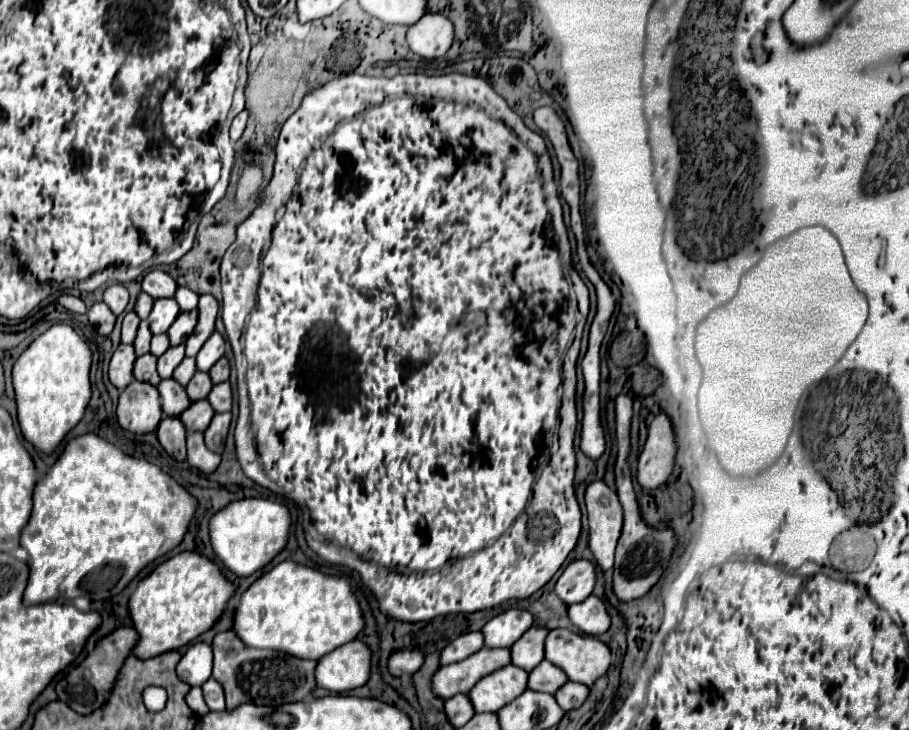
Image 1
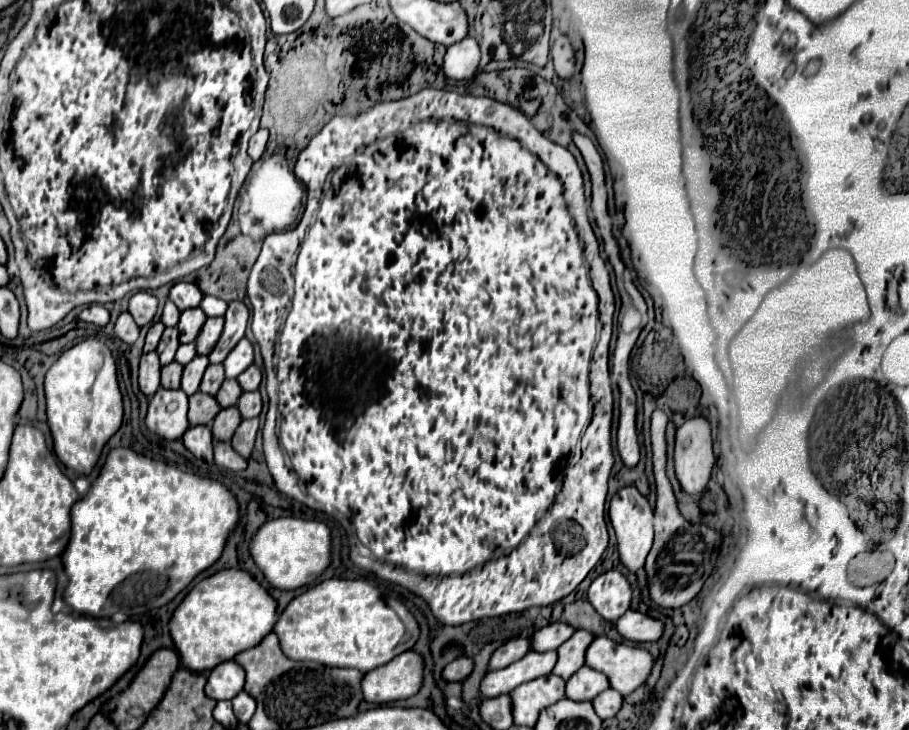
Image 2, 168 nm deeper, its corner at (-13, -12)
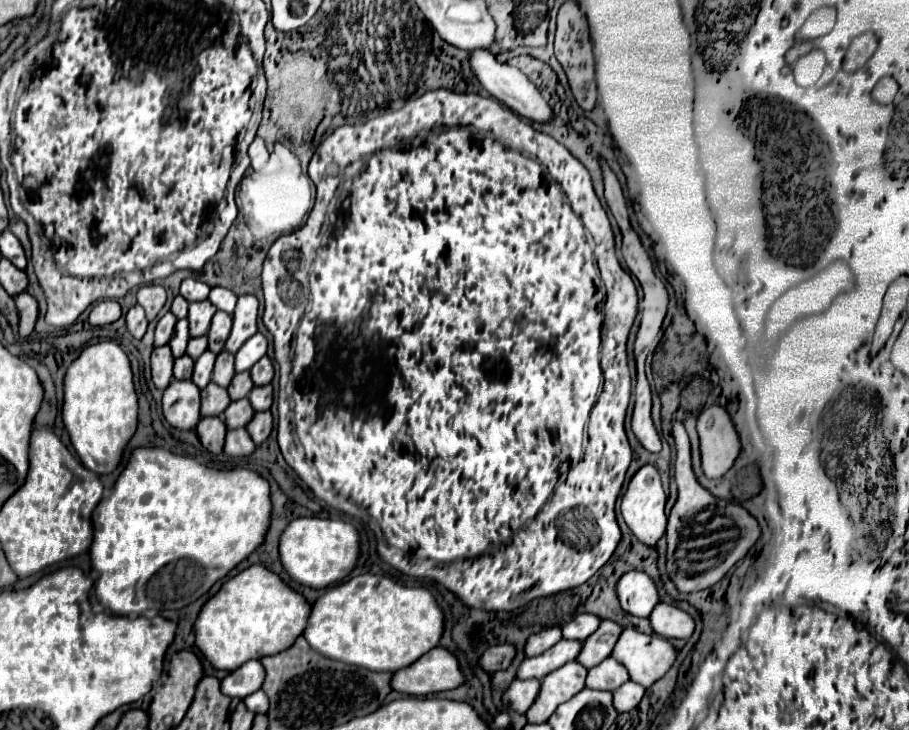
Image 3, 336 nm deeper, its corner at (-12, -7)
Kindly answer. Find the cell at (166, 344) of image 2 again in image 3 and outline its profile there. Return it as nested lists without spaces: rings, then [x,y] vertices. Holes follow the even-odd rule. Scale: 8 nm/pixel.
[[[180,319],[178,325],[176,325],[176,331],[174,331],[174,337],[170,341],[170,347],[172,347],[172,353],[174,357],[182,357],[186,353],[186,345],[190,341],[190,333],[188,333],[188,319]]]

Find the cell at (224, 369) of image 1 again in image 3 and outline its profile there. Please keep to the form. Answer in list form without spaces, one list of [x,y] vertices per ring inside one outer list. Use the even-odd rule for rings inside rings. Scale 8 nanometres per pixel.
[[[262,357],[252,369],[252,379],[256,385],[264,385],[264,383],[270,383],[274,379],[274,365],[270,361],[270,357]]]

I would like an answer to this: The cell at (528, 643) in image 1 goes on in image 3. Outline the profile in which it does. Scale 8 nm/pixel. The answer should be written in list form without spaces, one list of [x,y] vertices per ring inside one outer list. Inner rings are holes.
[[[602,621],[596,633],[592,633],[578,655],[576,661],[580,661],[584,667],[596,667],[600,661],[608,659],[612,653],[612,645],[616,645],[616,637],[624,631],[622,625],[616,625],[614,621]]]

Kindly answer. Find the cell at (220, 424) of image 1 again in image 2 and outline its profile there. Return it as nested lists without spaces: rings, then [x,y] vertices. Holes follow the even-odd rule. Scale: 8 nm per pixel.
[[[243,420],[241,426],[235,430],[233,438],[231,438],[231,446],[233,450],[237,450],[237,454],[241,454],[243,458],[249,458],[253,444],[255,444],[255,436],[259,430],[259,420]]]

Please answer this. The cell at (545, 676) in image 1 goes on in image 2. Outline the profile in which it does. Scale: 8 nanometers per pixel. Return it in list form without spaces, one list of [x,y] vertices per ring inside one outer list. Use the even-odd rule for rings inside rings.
[[[583,666],[581,670],[577,670],[577,674],[573,674],[567,682],[565,682],[565,696],[569,700],[591,700],[595,698],[599,692],[607,690],[607,678],[601,672],[595,672],[589,666]]]

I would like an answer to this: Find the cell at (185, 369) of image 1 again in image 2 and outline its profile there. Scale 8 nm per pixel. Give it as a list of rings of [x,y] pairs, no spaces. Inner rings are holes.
[[[209,364],[209,366],[207,366],[207,370],[205,370],[205,374],[203,374],[203,380],[201,380],[199,390],[215,396],[223,380],[225,380],[223,366],[221,366],[221,364]]]

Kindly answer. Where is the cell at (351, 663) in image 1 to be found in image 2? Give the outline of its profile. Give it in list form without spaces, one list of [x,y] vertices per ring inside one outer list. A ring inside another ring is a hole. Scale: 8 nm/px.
[[[405,652],[385,666],[365,672],[361,692],[365,702],[385,704],[417,694],[423,680],[423,660],[417,652]]]

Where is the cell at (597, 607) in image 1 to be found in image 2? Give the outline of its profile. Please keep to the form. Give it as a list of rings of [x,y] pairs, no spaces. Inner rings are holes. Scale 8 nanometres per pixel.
[[[627,610],[623,618],[617,618],[613,624],[615,624],[615,630],[625,640],[633,640],[633,642],[653,642],[661,636],[661,630],[663,630],[661,622],[635,610]]]

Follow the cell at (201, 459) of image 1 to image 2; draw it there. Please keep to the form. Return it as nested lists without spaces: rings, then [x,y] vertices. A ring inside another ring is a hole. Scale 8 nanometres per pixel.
[[[215,442],[213,446],[213,454],[215,454],[215,464],[223,466],[231,472],[241,472],[247,468],[247,460],[241,458],[229,442]]]

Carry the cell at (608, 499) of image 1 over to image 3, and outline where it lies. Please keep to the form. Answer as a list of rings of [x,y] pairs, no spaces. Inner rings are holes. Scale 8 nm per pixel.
[[[644,465],[630,481],[628,485],[628,491],[626,495],[622,497],[622,515],[624,515],[624,521],[628,523],[628,527],[632,529],[632,533],[646,545],[656,545],[660,541],[660,537],[664,535],[666,531],[666,491],[662,487],[662,481],[660,481],[660,473],[656,469],[656,465]]]

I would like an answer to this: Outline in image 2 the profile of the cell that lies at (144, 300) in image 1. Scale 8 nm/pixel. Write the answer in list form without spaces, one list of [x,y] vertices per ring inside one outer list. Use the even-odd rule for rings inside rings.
[[[171,300],[165,302],[163,314],[161,314],[161,322],[165,322],[165,326],[175,326],[179,322],[179,310]]]

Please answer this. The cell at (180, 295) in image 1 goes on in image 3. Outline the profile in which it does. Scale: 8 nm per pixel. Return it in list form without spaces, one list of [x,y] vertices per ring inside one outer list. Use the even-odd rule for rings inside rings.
[[[214,287],[212,291],[210,291],[210,297],[208,297],[218,309],[222,309],[222,311],[228,311],[228,313],[232,313],[234,311],[234,307],[236,307],[236,293],[232,293],[230,289],[224,289],[224,287]]]

